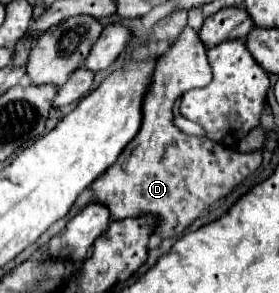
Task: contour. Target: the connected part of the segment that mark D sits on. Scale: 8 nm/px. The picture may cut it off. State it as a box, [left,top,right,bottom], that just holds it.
[91,25,261,239]

